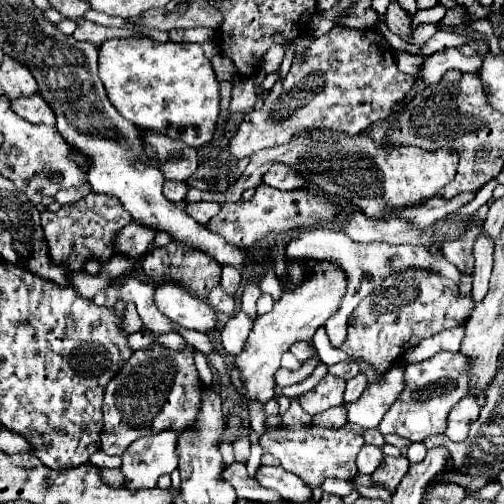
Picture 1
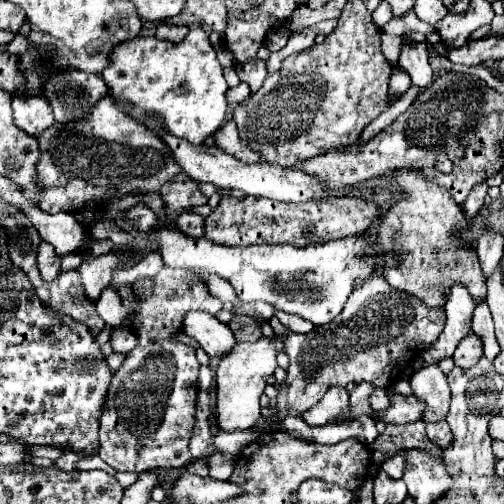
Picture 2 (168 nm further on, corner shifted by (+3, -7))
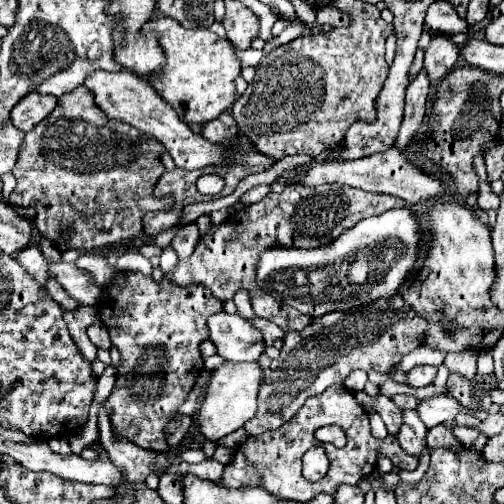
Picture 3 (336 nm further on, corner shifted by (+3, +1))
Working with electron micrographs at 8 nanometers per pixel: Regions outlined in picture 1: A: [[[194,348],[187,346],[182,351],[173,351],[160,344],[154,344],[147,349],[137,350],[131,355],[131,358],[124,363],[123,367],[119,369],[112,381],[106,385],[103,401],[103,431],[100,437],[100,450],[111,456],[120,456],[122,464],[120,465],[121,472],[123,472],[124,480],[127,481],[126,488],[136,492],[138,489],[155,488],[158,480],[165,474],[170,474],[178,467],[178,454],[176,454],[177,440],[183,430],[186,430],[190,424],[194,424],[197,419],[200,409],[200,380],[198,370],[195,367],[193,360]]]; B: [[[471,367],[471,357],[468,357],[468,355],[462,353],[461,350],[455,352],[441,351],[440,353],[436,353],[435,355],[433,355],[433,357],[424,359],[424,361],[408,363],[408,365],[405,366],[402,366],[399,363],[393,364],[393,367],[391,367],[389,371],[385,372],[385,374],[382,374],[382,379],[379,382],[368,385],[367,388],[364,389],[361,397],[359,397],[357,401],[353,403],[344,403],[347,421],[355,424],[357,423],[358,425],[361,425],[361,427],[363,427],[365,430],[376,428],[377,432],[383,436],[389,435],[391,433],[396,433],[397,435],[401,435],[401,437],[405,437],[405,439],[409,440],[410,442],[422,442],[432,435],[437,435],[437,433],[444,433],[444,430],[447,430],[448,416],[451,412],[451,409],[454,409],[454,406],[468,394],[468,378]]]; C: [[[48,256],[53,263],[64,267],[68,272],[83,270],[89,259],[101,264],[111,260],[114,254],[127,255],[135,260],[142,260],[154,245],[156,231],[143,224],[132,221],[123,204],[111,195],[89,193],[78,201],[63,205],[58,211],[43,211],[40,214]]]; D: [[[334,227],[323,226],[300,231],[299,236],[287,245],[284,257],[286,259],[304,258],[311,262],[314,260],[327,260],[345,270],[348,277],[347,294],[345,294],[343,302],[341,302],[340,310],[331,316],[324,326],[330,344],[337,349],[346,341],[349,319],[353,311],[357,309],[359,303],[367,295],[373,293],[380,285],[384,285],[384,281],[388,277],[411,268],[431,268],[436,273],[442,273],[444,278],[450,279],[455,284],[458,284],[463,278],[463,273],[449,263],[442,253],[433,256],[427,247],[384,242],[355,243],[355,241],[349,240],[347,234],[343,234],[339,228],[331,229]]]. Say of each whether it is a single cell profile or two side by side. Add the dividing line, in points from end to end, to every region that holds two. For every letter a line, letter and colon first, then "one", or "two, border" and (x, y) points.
A: two, border (179, 434), (175, 430), (165, 428), (153, 434), (139, 437), (122, 453), (122, 456)
B: two, border (404, 366), (403, 388), (384, 413), (376, 428)
C: two, border (131, 221), (115, 235), (115, 253)
D: one

